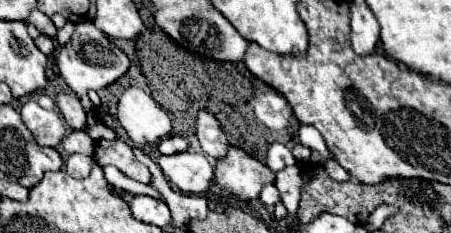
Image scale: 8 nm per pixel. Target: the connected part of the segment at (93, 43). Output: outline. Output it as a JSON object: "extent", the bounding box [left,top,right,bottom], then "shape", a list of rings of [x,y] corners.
{"extent":[57,21,131,107],"shape":[[[83,21],[83,23],[75,25],[75,33],[73,33],[71,41],[57,55],[57,67],[59,67],[65,83],[79,97],[79,101],[81,101],[83,107],[87,107],[87,91],[89,89],[99,91],[99,89],[115,83],[121,75],[127,73],[129,65],[131,65],[129,57],[117,45],[113,45],[105,37],[103,31],[99,31],[89,21]]]}

